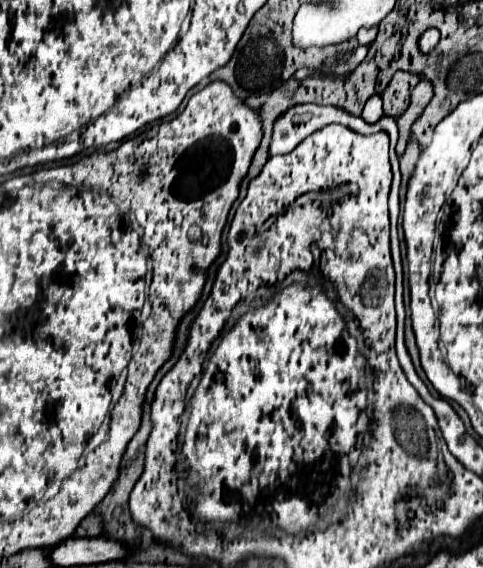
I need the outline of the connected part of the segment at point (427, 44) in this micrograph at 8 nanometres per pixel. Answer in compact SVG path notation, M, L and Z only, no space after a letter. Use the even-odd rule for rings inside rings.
M428 29L428 31L424 31L422 37L420 37L420 51L422 51L424 55L428 55L428 53L438 45L438 41L440 41L440 31L438 31L438 29Z

